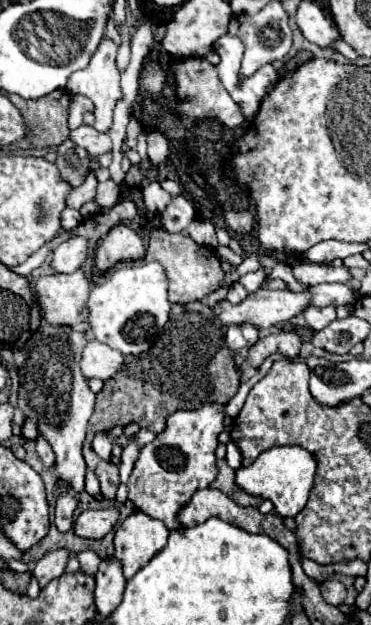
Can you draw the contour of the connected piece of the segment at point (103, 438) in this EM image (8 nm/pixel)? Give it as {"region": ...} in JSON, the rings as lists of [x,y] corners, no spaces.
{"region":[[[96,433],[92,439],[92,449],[98,457],[102,459],[110,459],[110,451],[112,451],[112,437],[110,433]]]}

